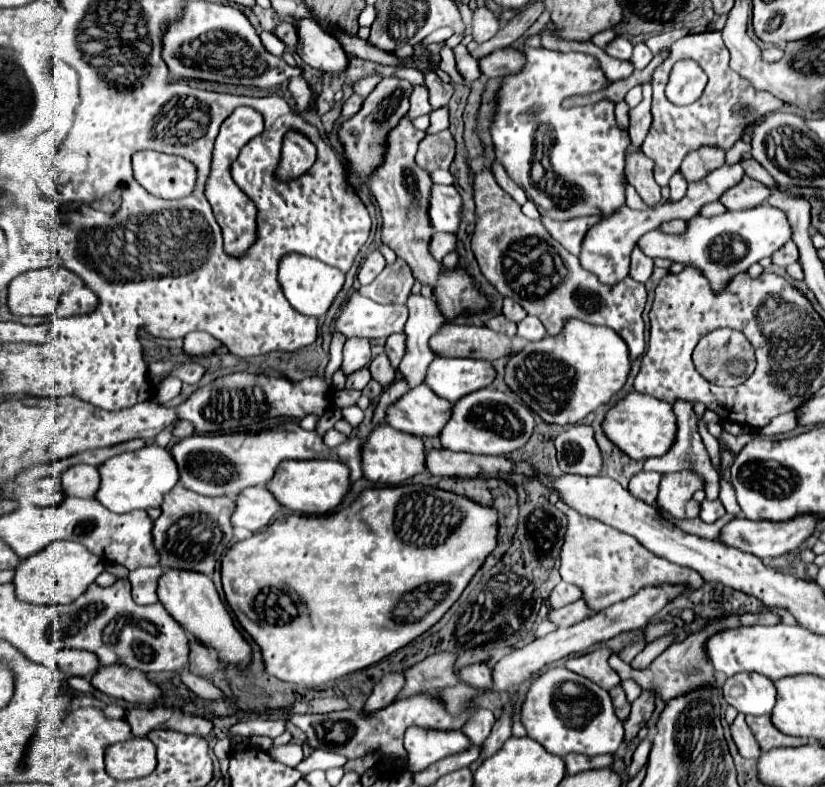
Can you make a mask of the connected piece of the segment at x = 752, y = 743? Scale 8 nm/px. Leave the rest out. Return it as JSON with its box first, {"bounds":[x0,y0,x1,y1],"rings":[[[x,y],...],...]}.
{"bounds":[730,714,760,758],"rings":[[[738,714],[736,720],[732,722],[730,726],[730,732],[732,732],[732,738],[738,746],[738,752],[744,756],[744,758],[758,758],[760,756],[760,746],[754,738],[754,734],[750,732],[750,728],[746,726],[744,722],[744,716]]]}

